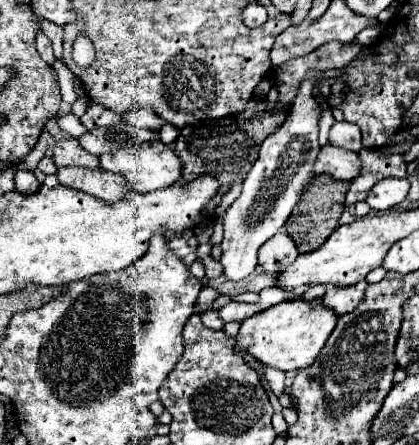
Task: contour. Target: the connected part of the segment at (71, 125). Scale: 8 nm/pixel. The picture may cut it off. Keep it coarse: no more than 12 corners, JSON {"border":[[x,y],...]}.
{"border":[[63,116],[59,126],[73,138],[87,130],[77,116]]}

